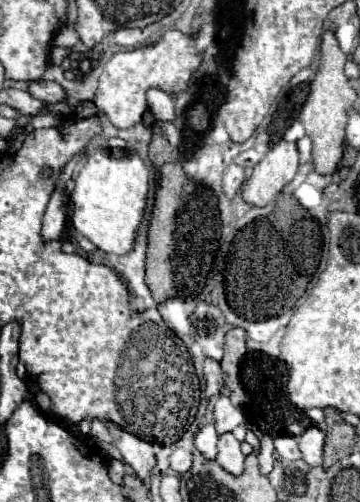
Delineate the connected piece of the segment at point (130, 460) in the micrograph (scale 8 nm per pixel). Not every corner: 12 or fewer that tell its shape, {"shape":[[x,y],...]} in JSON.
{"shape":[[106,426],[124,462],[148,482],[156,466],[152,444]]}

